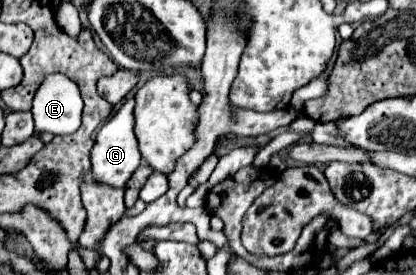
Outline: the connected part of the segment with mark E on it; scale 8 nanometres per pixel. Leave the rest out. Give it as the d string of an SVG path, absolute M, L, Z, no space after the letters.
M62 73L48 75L34 95L32 115L36 131L72 135L80 127L82 97L74 81Z

